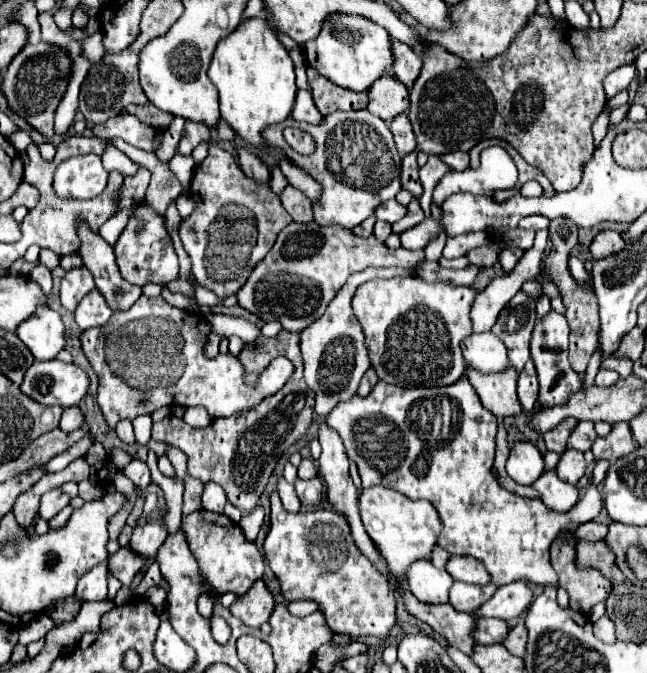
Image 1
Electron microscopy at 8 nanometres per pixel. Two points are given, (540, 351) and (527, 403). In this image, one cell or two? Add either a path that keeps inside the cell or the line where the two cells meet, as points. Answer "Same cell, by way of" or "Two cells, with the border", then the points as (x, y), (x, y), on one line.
Two cells, with the border (530, 358), (532, 358), (532, 362), (534, 362), (535, 364), (536, 374), (538, 375), (539, 380), (538, 405)

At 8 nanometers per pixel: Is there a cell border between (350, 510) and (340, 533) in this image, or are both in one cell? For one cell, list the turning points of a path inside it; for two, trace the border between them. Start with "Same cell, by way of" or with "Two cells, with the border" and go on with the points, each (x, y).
Two cells, with the border (333, 509), (343, 514), (344, 518), (347, 518), (356, 546), (363, 555), (369, 558), (369, 561), (376, 567), (376, 570), (380, 571)

